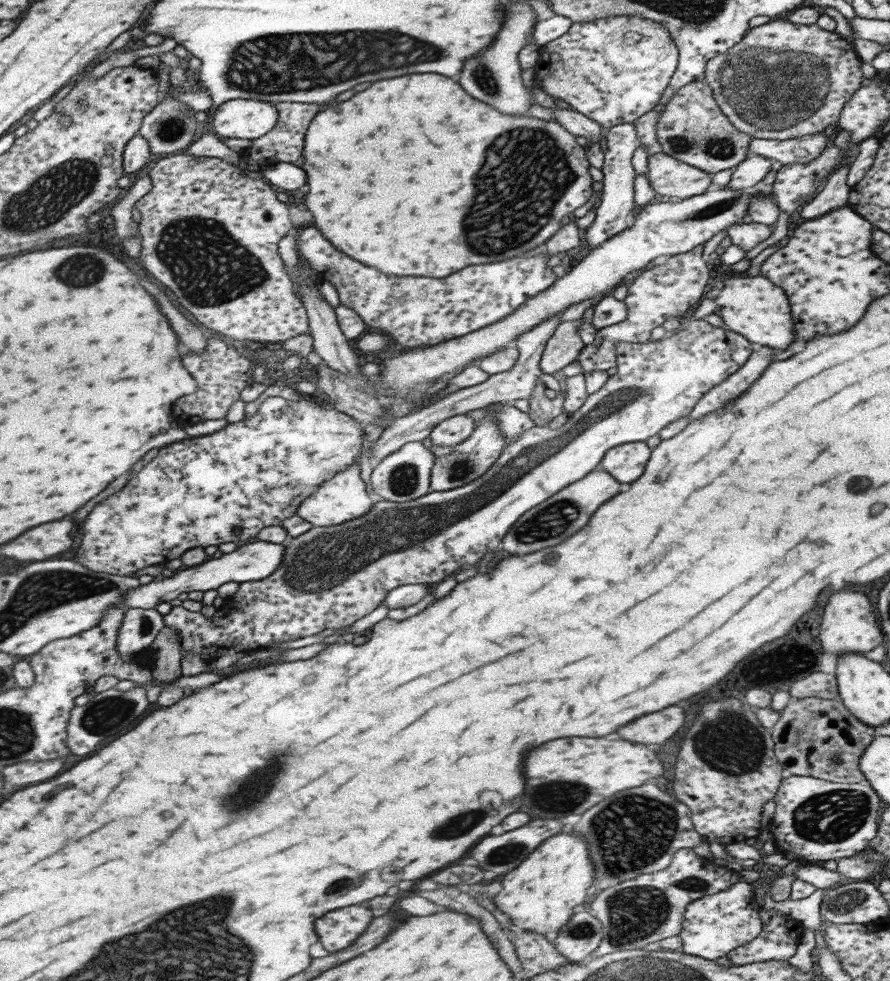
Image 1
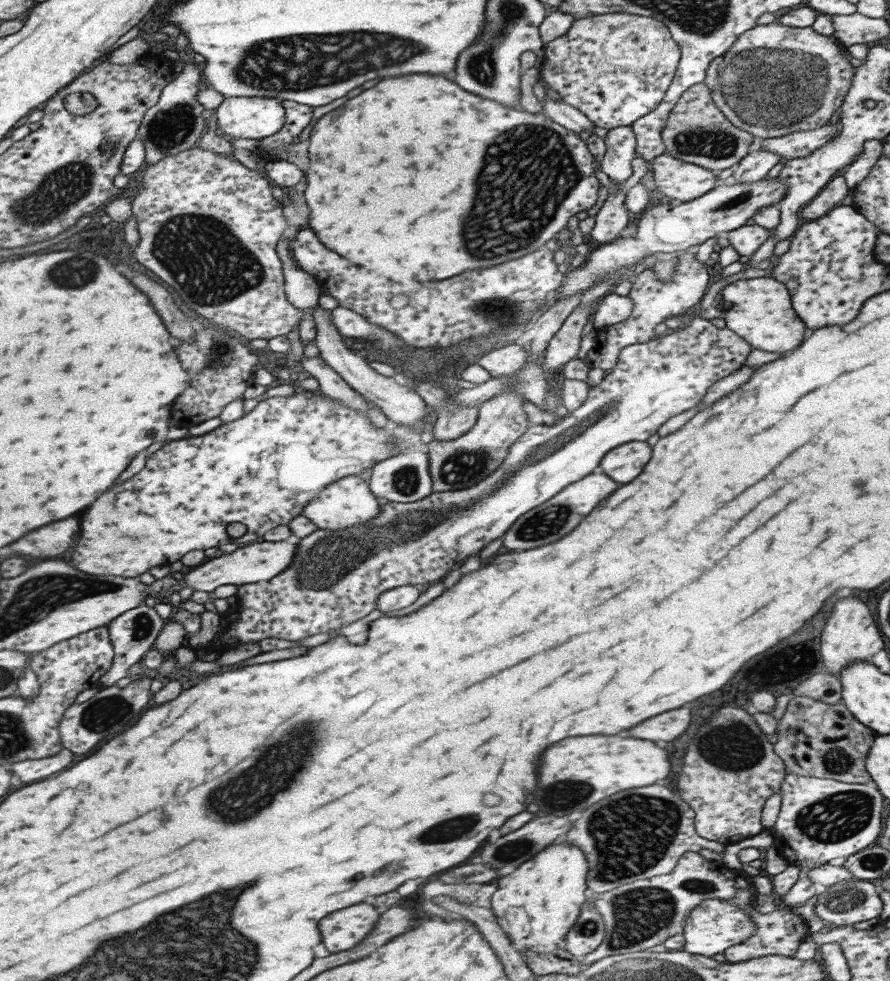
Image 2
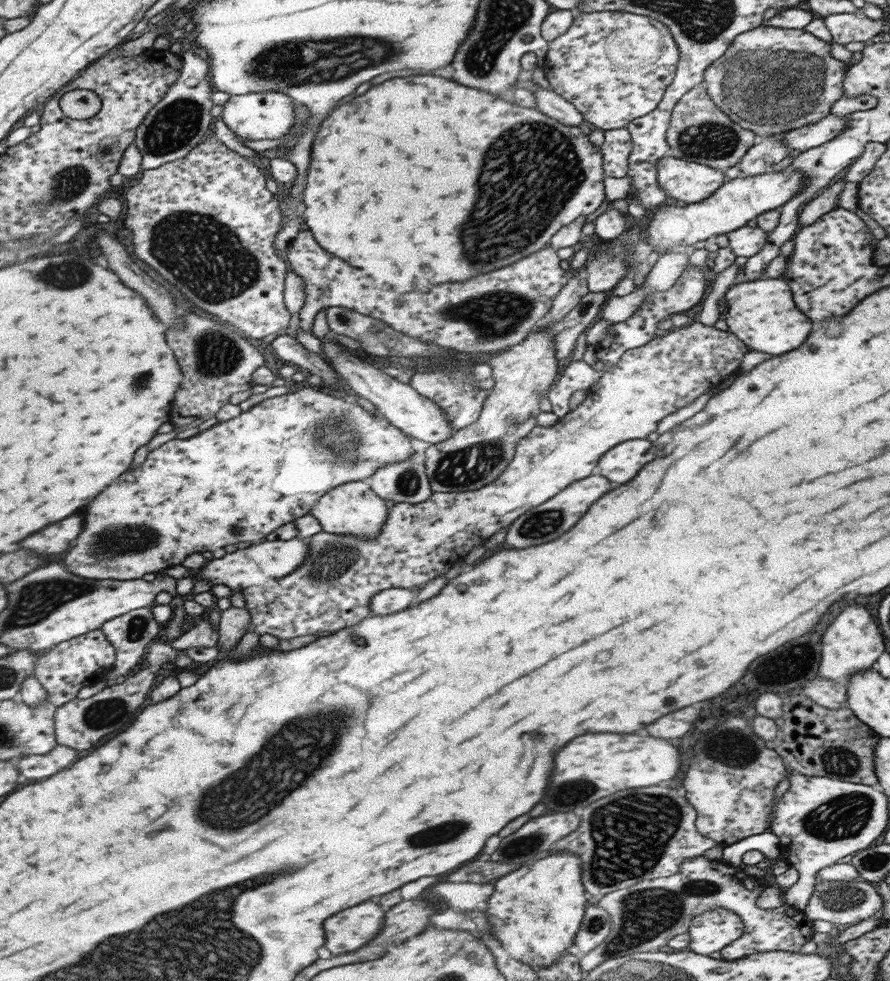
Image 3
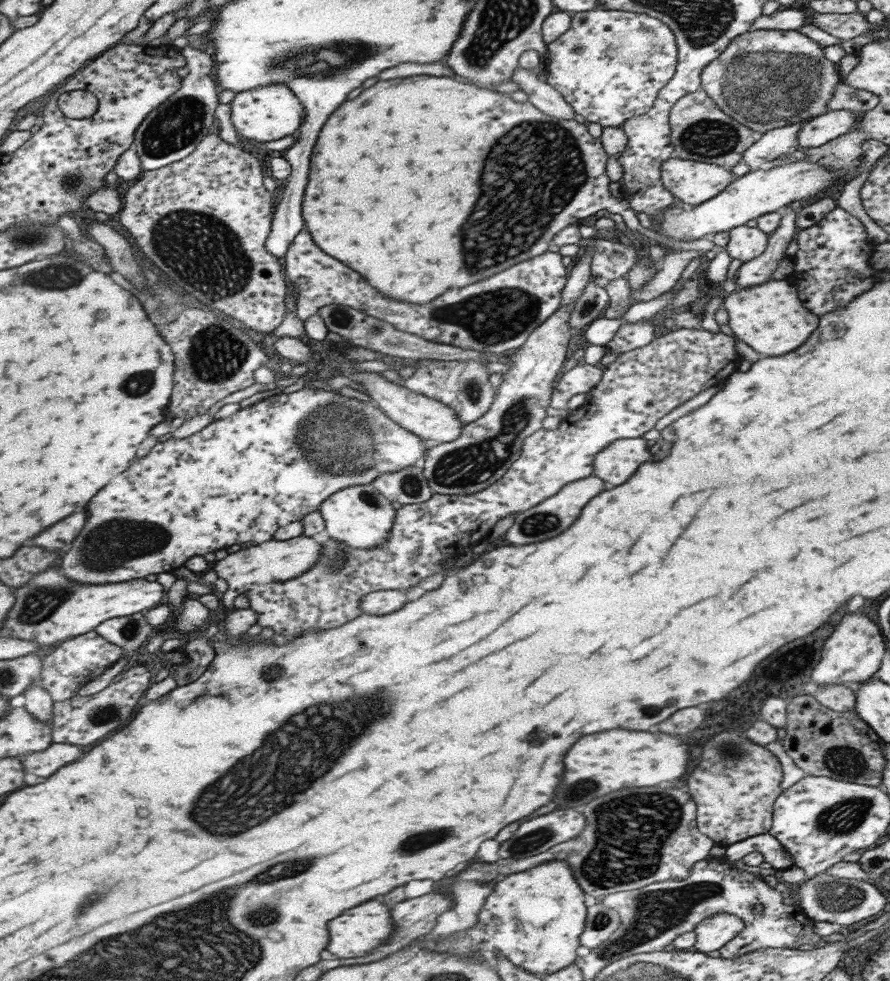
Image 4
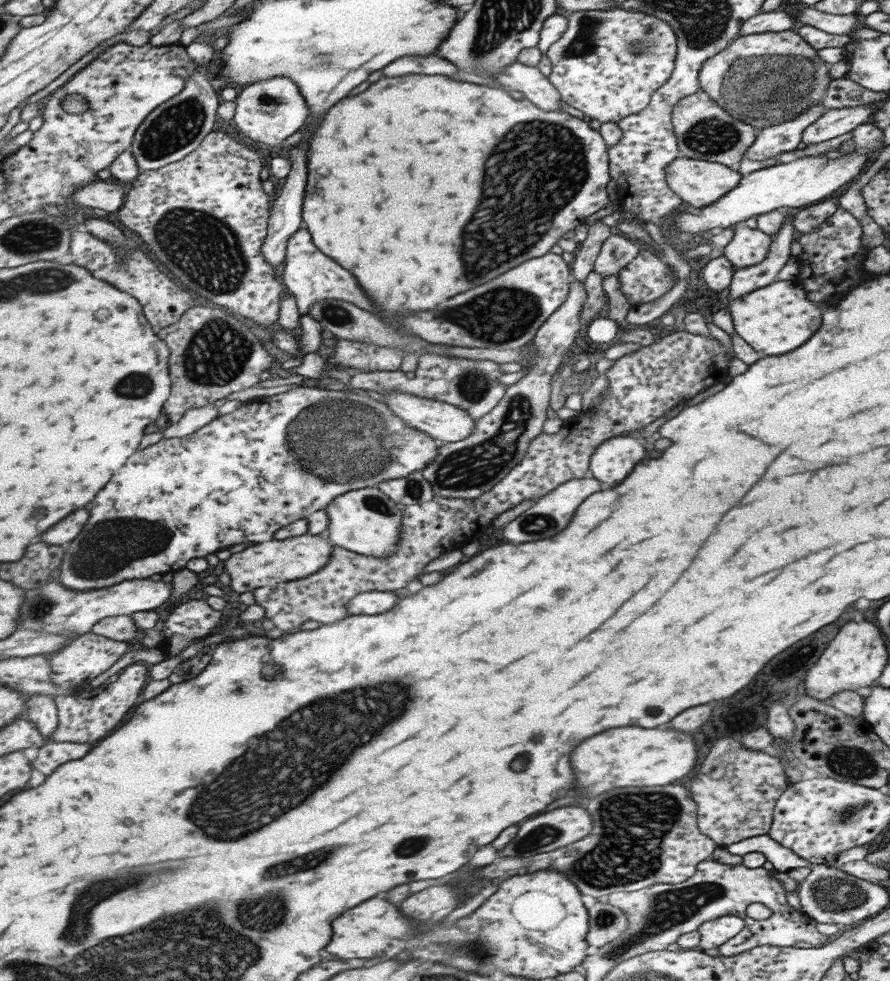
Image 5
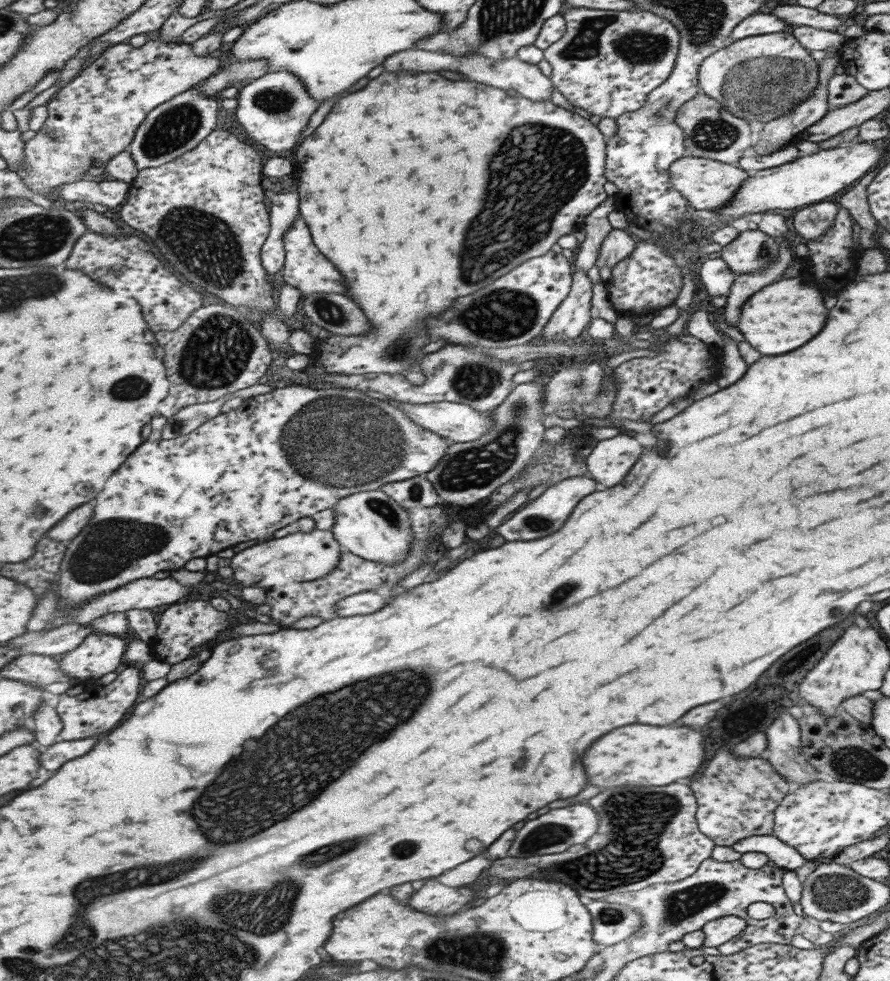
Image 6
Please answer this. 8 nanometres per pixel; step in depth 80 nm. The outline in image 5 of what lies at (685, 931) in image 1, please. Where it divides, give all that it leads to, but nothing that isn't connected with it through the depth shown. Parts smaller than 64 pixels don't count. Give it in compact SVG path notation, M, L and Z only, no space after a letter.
M725 915L713 920L702 922L697 927L699 932L698 949L717 949L726 940L733 938L744 926L744 920L733 915Z

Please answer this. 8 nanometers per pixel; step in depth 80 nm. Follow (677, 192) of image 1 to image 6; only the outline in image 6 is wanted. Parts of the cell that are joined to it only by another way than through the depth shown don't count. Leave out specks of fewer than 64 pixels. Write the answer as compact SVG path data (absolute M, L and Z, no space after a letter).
M683 156L673 161L668 173L670 183L683 198L687 199L688 206L695 210L710 210L711 212L722 209L722 206L726 205L736 190L742 186L743 180L748 177L737 164L723 164L713 159L693 156Z

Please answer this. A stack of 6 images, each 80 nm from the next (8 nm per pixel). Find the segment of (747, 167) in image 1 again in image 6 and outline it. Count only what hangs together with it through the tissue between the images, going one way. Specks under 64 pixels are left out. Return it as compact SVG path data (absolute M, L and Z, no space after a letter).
M831 47L825 51L836 53L836 56L825 57L819 61L818 85L815 87L815 90L812 90L812 93L807 98L795 104L791 108L791 111L785 115L781 115L781 117L777 117L763 124L763 128L761 128L759 132L759 140L755 146L750 148L749 153L767 156L767 154L771 154L771 152L777 152L777 150L787 148L789 145L795 145L798 140L800 140L804 129L818 122L828 112L829 106L826 101L828 80L833 76L833 68L841 61L841 56L840 50L835 49L835 47Z

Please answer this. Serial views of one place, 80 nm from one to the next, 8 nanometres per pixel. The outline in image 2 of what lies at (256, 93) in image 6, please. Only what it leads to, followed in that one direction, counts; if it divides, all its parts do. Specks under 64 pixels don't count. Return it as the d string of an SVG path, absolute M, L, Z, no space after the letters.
M260 96L225 98L215 109L216 126L227 139L270 137L284 125L281 102Z

